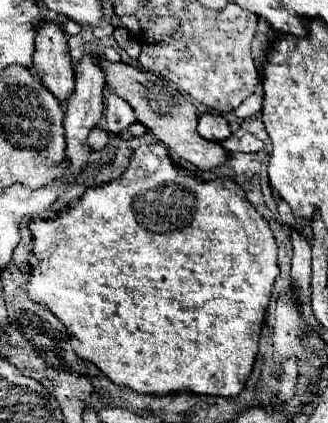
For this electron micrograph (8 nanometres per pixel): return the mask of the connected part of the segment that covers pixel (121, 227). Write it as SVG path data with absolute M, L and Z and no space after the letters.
M146 144L134 152L130 166L120 178L102 186L88 188L78 204L62 216L50 220L32 220L30 232L34 234L32 252L38 260L28 282L30 296L40 304L44 302L48 310L64 322L70 332L70 340L74 342L74 352L78 352L80 358L94 362L114 384L128 386L142 394L192 392L204 396L236 396L242 392L258 354L264 312L272 298L272 286L280 270L276 262L278 246L268 222L254 210L254 206L246 200L244 190L234 180L218 178L210 182L196 182L194 176L186 176L180 172L164 146Z

